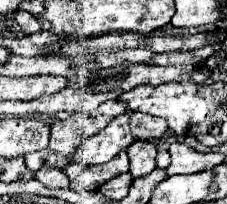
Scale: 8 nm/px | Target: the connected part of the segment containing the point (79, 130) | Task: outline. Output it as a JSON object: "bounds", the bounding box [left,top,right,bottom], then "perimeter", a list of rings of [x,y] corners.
{"bounds":[26,101,126,171],"perimeter":[[[106,101],[106,103],[102,103],[92,115],[90,113],[72,113],[68,119],[64,119],[64,121],[54,121],[52,125],[50,125],[50,145],[46,147],[46,149],[42,149],[42,151],[36,151],[36,153],[28,153],[26,155],[26,165],[28,165],[28,169],[30,171],[38,171],[38,169],[42,169],[42,167],[58,167],[58,169],[62,169],[62,167],[66,167],[68,165],[68,161],[72,159],[72,153],[82,145],[82,141],[86,141],[90,135],[94,135],[94,133],[98,133],[104,125],[108,125],[116,115],[120,115],[120,113],[126,113],[126,105],[124,105],[124,101]]]}

